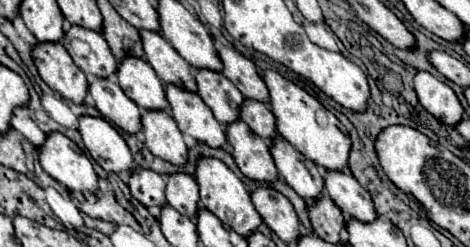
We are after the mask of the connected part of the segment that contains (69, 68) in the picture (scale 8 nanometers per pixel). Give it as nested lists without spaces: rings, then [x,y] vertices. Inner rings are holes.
[[[38,42],[32,48],[32,60],[40,78],[52,90],[60,92],[62,98],[72,100],[74,104],[84,102],[88,80],[60,42]]]

